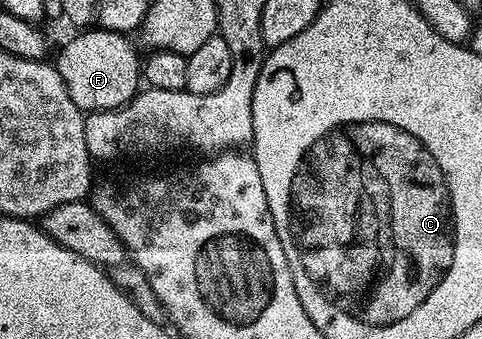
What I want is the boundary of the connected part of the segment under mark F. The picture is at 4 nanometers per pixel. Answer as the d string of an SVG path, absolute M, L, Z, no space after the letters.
M97 27L96 32L93 30L80 30L75 33L73 40L68 40L60 48L60 53L54 59L54 66L58 70L58 74L62 78L62 82L66 82L66 90L70 90L70 98L74 98L74 106L78 106L81 112L87 114L90 112L109 112L111 108L122 108L133 103L132 100L136 96L136 91L142 88L142 56L136 53L136 48L131 44L129 37L123 32L107 32L105 28Z

